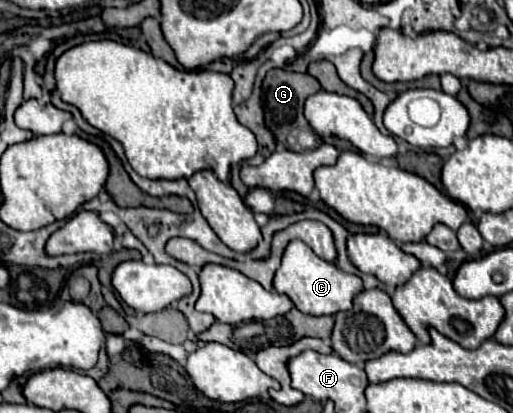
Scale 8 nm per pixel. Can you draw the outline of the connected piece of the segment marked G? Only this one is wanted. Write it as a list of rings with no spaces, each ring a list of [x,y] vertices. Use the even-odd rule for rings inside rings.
[[[270,69],[262,83],[262,109],[264,109],[264,123],[272,131],[276,145],[292,151],[306,151],[308,147],[320,145],[320,137],[310,129],[304,117],[304,101],[306,97],[318,93],[322,87],[320,83],[308,73],[292,73],[284,69]]]

